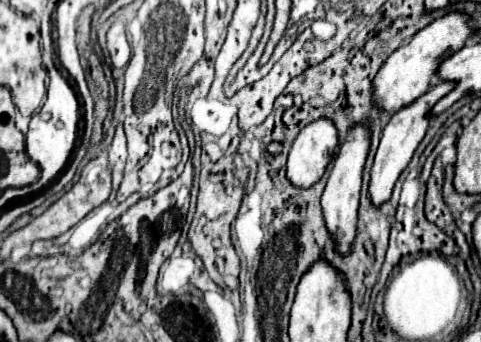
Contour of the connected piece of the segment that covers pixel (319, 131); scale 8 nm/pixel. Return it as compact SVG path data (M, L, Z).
M318 118L300 130L288 156L288 180L308 188L318 182L338 146L338 130L328 118Z

